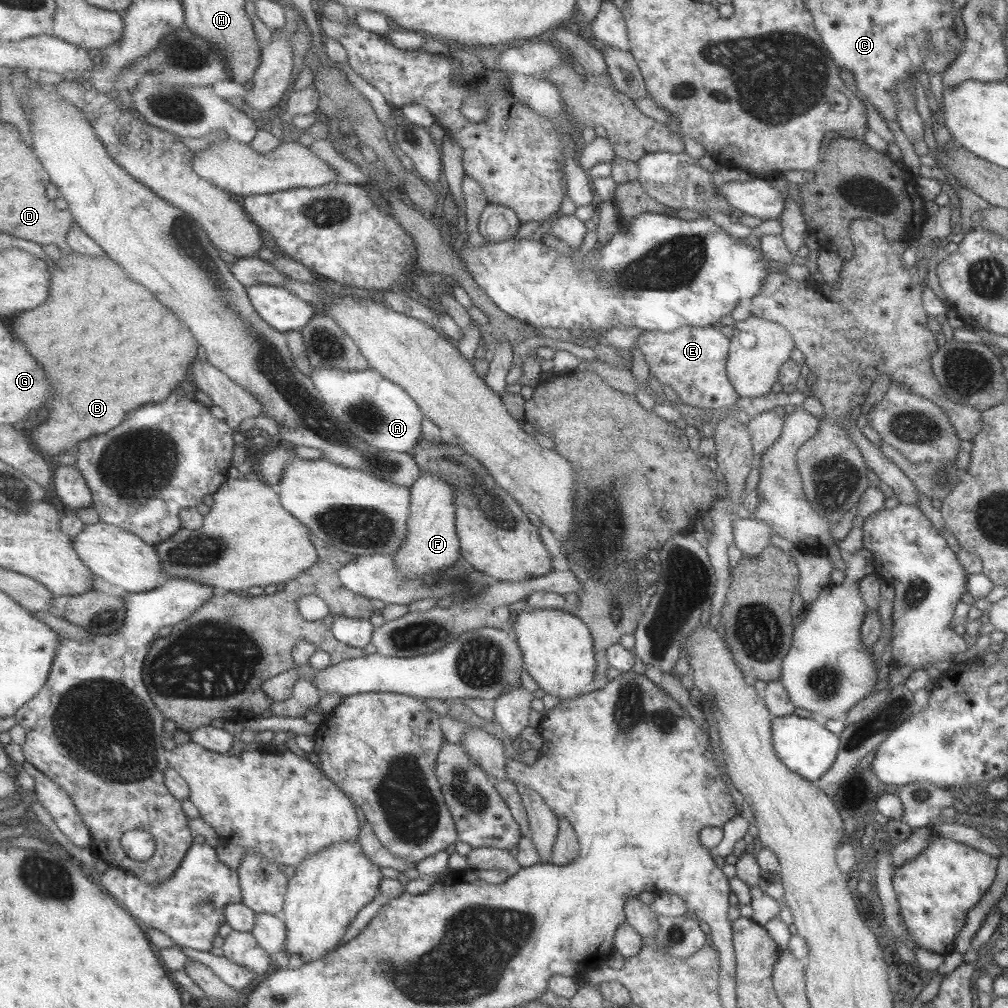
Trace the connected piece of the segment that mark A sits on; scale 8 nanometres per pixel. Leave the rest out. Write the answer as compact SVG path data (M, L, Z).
M314 367L310 377L339 420L369 444L381 450L406 453L419 442L426 415L419 403L397 382L371 368L348 371Z

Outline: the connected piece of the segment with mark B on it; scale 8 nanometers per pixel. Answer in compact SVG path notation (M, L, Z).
M73 252L73 255L65 255L59 263L54 264L50 281L50 297L41 306L20 313L14 321L13 331L15 331L19 341L27 342L27 348L31 350L31 354L35 354L35 358L39 358L39 362L43 362L43 368L47 370L47 378L51 378L51 386L55 386L55 398L51 398L51 408L55 412L49 414L49 418L53 418L53 420L41 422L30 433L31 438L41 449L43 455L49 459L57 459L60 454L67 453L71 448L77 448L80 442L94 437L95 434L107 434L113 428L117 428L127 418L129 410L166 401L175 388L178 388L179 384L185 380L185 376L187 376L187 372L189 372L192 362L197 356L197 347L201 347L201 344L199 344L199 340L193 335L186 322L183 322L169 306L165 306L143 283L127 277L127 272L123 267L111 258L99 259L77 252Z

